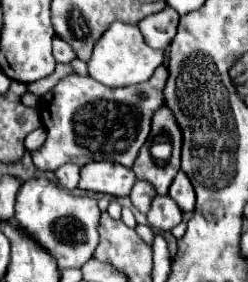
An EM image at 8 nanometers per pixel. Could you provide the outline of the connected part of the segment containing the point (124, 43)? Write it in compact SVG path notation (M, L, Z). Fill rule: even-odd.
M116 21L94 45L92 59L88 61L88 71L96 81L100 81L106 87L126 87L148 81L148 77L152 77L156 67L160 67L162 63L164 63L164 51L150 47L136 25Z

